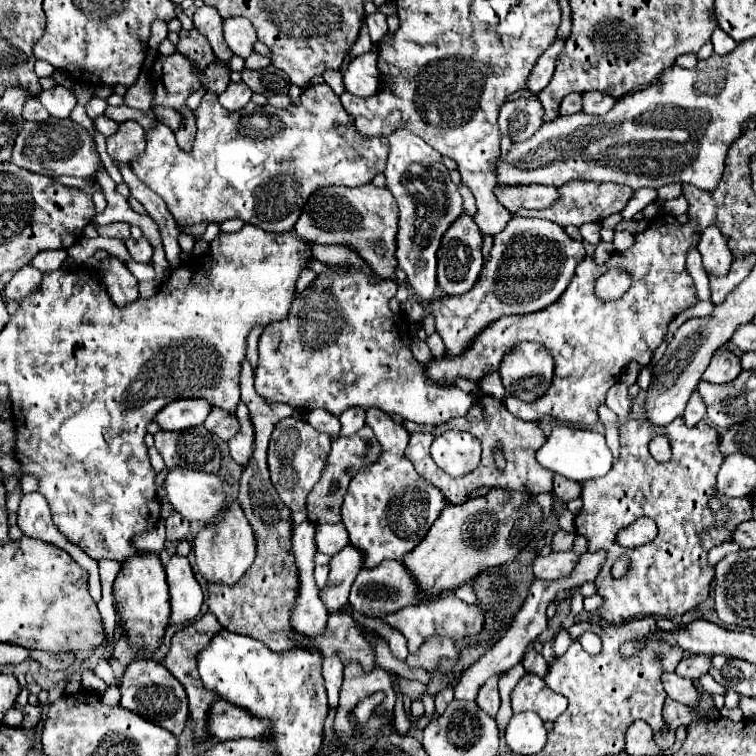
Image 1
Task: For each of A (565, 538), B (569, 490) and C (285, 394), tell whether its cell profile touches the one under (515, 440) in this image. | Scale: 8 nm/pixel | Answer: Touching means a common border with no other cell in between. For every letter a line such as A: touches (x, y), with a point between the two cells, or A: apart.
A: apart
B: touches (552, 483)
C: touches (459, 416)

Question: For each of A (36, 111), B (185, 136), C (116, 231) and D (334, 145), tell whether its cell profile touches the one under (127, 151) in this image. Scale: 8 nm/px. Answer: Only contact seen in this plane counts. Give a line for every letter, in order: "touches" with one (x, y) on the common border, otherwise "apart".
A: apart
B: apart
C: apart
D: touches (144, 147)

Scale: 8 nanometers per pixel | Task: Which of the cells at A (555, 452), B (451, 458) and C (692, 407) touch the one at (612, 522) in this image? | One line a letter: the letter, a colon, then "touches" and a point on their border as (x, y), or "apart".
A: touches (599, 476)
B: apart
C: touches (691, 426)

